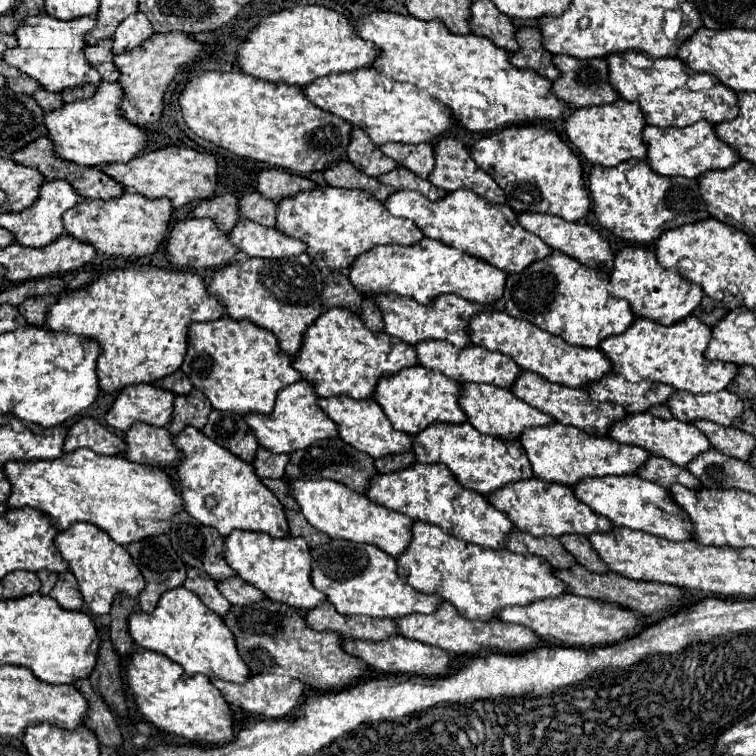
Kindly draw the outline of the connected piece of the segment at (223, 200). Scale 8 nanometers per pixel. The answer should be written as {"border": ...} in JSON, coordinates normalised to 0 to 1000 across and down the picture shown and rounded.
{"border":[[[295,257],[295,259],[269,265],[255,278],[255,286],[261,286],[261,288],[271,288],[271,286],[282,288],[290,296],[290,302],[295,302],[295,307],[306,307],[308,299],[319,288],[316,265],[308,257]]]}

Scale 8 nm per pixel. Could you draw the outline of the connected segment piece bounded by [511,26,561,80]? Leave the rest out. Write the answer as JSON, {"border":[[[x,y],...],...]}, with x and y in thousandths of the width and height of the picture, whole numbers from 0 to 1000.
{"border":[[[694,34],[684,40],[684,53],[689,66],[676,74],[676,85],[684,90],[702,90],[726,106],[737,106],[742,101],[742,93],[731,85],[731,71],[718,61],[718,45],[713,37]]]}

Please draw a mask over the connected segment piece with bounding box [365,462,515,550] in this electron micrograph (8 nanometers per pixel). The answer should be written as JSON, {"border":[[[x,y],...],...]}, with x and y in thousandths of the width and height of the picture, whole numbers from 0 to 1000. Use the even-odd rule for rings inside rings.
{"border":[[[544,614],[544,619],[517,624],[517,627],[499,627],[491,635],[491,646],[485,653],[493,664],[512,669],[522,677],[541,683],[544,688],[557,688],[565,693],[581,696],[586,704],[612,712],[618,717],[663,728],[671,722],[671,712],[679,704],[679,690],[668,677],[652,672],[642,656],[612,646],[597,622],[589,614]]]}

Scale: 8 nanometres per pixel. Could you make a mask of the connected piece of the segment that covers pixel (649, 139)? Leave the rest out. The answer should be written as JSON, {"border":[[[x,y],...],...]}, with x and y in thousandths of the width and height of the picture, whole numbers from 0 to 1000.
{"border":[[[919,161],[906,169],[869,169],[856,167],[851,172],[851,185],[856,190],[856,214],[877,233],[906,233],[925,235],[935,225],[959,225],[978,214],[978,201],[951,185],[946,167],[938,161]]]}

